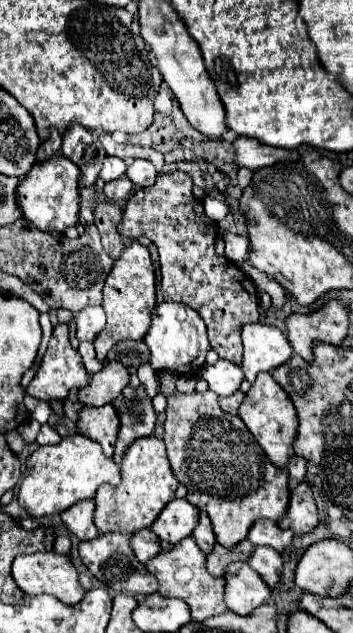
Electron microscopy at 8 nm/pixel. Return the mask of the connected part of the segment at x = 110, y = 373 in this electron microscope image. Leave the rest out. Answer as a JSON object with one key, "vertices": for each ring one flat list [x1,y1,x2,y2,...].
{"vertices":[[107,362,103,370,91,376,89,384,79,390,79,400,85,406,103,406,121,396,129,384,129,370,121,362]]}

